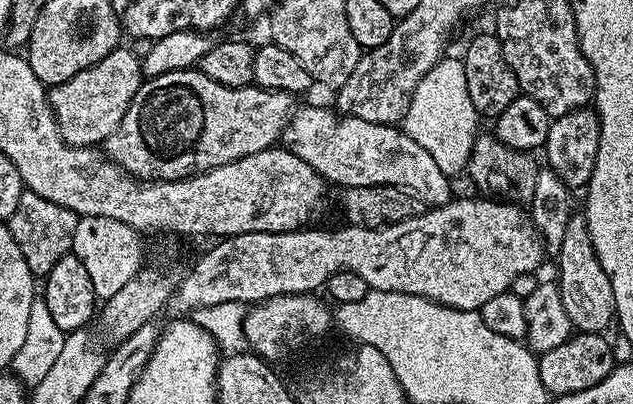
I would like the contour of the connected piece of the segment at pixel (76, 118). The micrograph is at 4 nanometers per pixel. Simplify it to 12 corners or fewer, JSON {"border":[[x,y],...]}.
{"border":[[130,48],[49,87],[62,138],[97,147],[143,81]]}

